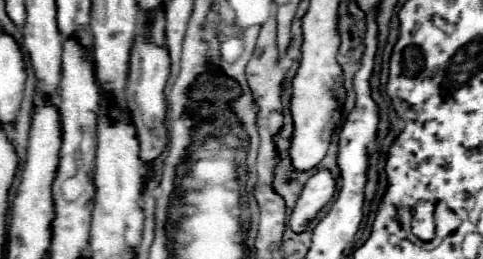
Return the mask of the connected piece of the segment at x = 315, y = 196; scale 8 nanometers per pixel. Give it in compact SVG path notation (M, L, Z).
M317 170L305 184L289 218L289 228L297 234L307 230L307 224L319 214L319 210L333 198L335 180L327 170Z

